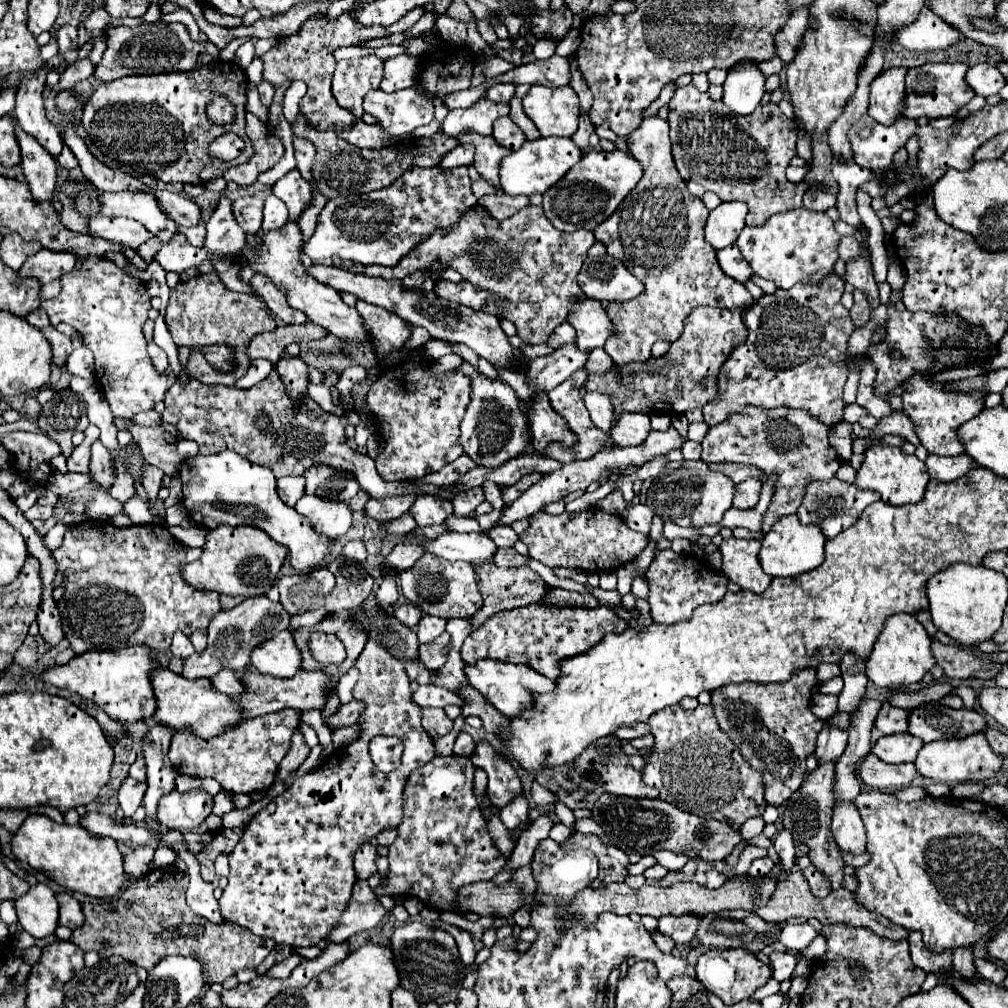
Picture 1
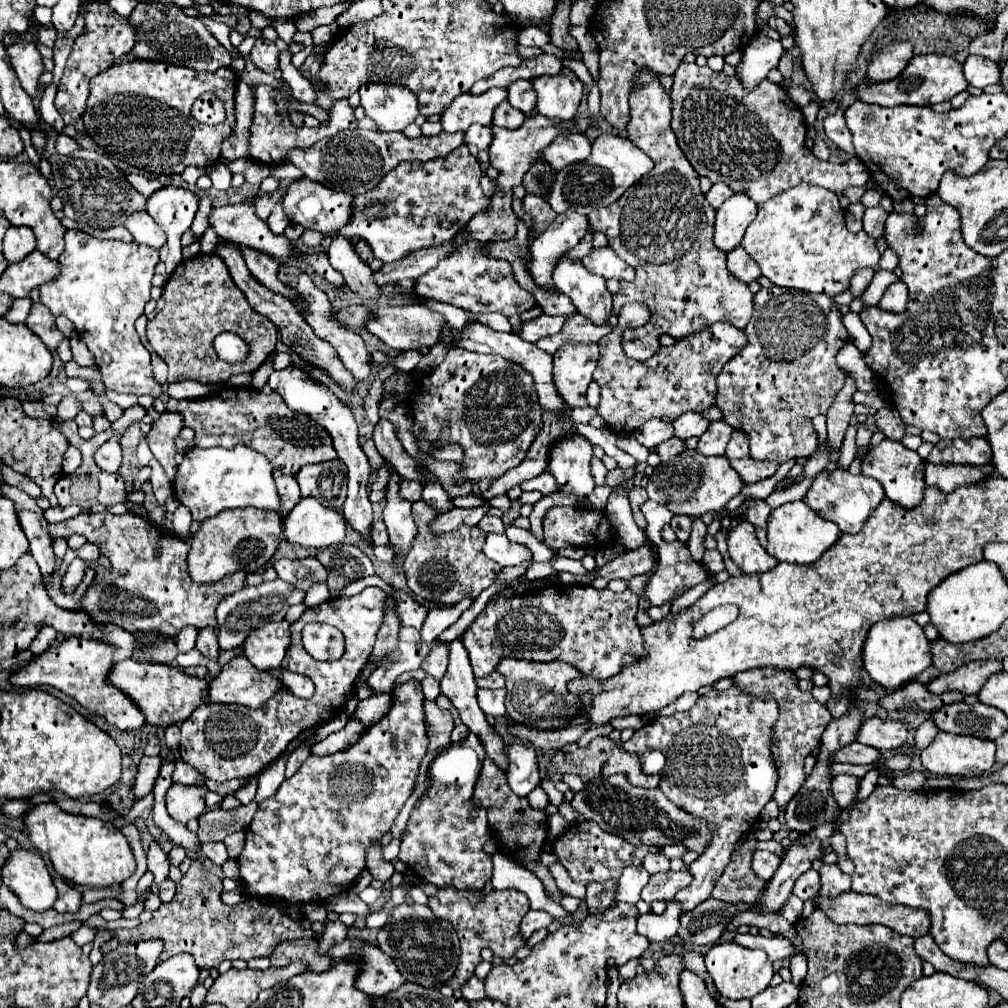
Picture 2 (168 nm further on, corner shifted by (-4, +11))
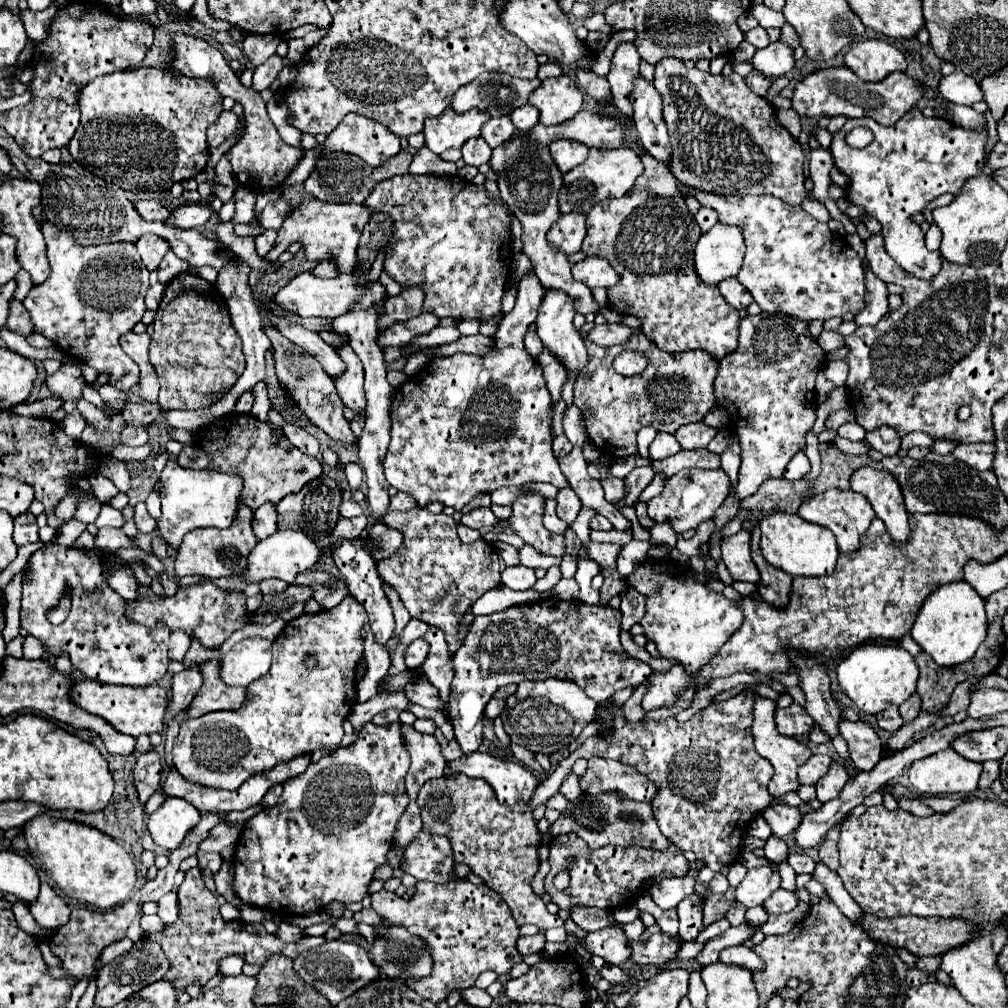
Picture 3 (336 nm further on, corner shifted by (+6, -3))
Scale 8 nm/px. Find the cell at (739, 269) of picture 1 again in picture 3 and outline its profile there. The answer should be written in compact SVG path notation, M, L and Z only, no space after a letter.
M727 278L727 280L723 280L723 284L719 284L719 290L721 290L723 298L725 298L733 308L737 308L737 310L743 310L743 308L747 308L747 306L753 302L751 294L739 284L737 278Z

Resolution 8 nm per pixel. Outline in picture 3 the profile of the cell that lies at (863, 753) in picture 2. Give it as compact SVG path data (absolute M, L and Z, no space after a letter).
M813 754L805 764L799 766L799 784L805 784L805 786L813 786L827 770L829 770L829 764L831 764L831 758L829 756L823 756L823 754Z

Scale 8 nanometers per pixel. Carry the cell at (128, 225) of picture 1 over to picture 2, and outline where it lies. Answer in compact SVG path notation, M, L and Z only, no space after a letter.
M147 212L129 214L125 220L125 228L131 232L135 242L139 242L139 244L161 248L167 240L165 232L153 222L153 218Z

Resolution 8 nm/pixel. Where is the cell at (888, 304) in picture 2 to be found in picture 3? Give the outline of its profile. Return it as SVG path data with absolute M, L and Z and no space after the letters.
M869 268L865 270L865 310L855 316L857 326L867 326L867 324L877 324L887 314L887 284L879 280Z

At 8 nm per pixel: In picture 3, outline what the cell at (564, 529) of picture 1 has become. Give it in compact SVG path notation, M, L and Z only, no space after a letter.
M523 492L513 502L509 524L525 544L547 556L563 556L563 536L553 534L543 526L541 512L545 510L545 498L537 492Z

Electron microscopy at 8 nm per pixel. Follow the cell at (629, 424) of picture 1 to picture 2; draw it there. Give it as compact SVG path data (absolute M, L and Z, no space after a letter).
M651 418L649 422L645 422L641 428L637 428L637 432L633 432L633 436L647 448L655 448L659 446L663 440L673 436L673 426L663 422L661 418Z

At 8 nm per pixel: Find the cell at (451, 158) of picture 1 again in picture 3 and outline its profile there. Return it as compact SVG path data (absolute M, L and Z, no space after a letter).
M477 136L477 138L473 138L473 140L467 140L467 142L463 144L461 152L463 152L465 164L477 166L477 168L479 168L481 164L489 162L489 156L491 156L491 148L487 146L487 142L485 142L481 136Z

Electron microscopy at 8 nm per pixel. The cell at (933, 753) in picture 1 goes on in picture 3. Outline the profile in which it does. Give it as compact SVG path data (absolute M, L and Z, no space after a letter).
M953 748L909 766L909 782L923 796L971 794L977 790L981 764L959 756Z

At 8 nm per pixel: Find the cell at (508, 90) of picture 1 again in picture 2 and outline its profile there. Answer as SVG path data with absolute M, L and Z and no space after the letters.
M517 80L513 82L513 86L507 86L507 92L509 92L509 102L523 114L531 114L535 110L535 92L531 82Z

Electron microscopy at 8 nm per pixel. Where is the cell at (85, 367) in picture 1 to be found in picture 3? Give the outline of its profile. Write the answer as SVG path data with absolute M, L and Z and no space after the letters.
M67 362L55 374L47 376L45 384L51 390L51 394L55 394L63 400L73 400L75 402L77 398L81 398L85 378L83 378L77 362Z

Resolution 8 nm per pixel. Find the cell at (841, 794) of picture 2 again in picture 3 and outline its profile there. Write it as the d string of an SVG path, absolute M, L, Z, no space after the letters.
M831 762L831 768L827 774L823 774L819 778L819 782L815 784L815 790L817 790L817 800L819 802L829 802L831 798L837 798L841 788L847 784L847 772L845 772L845 766L839 764L839 762Z

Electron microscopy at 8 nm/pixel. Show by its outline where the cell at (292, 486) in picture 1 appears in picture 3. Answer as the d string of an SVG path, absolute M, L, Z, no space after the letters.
M263 504L261 508L255 510L255 536L257 540L265 540L269 538L275 530L277 530L277 514L275 514L275 506L273 504Z

